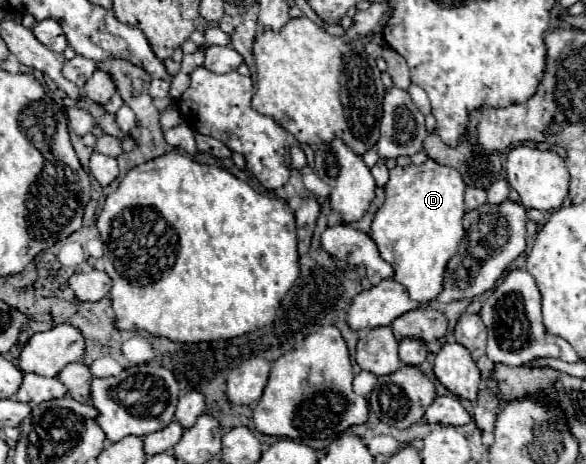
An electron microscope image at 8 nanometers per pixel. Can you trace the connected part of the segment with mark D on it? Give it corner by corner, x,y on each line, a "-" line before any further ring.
435,160
421,166
395,166
385,184
385,202
371,222
371,238
385,262
395,270
393,280
403,284
419,304
429,304
443,290
447,262
457,254
463,230
465,182
461,174

